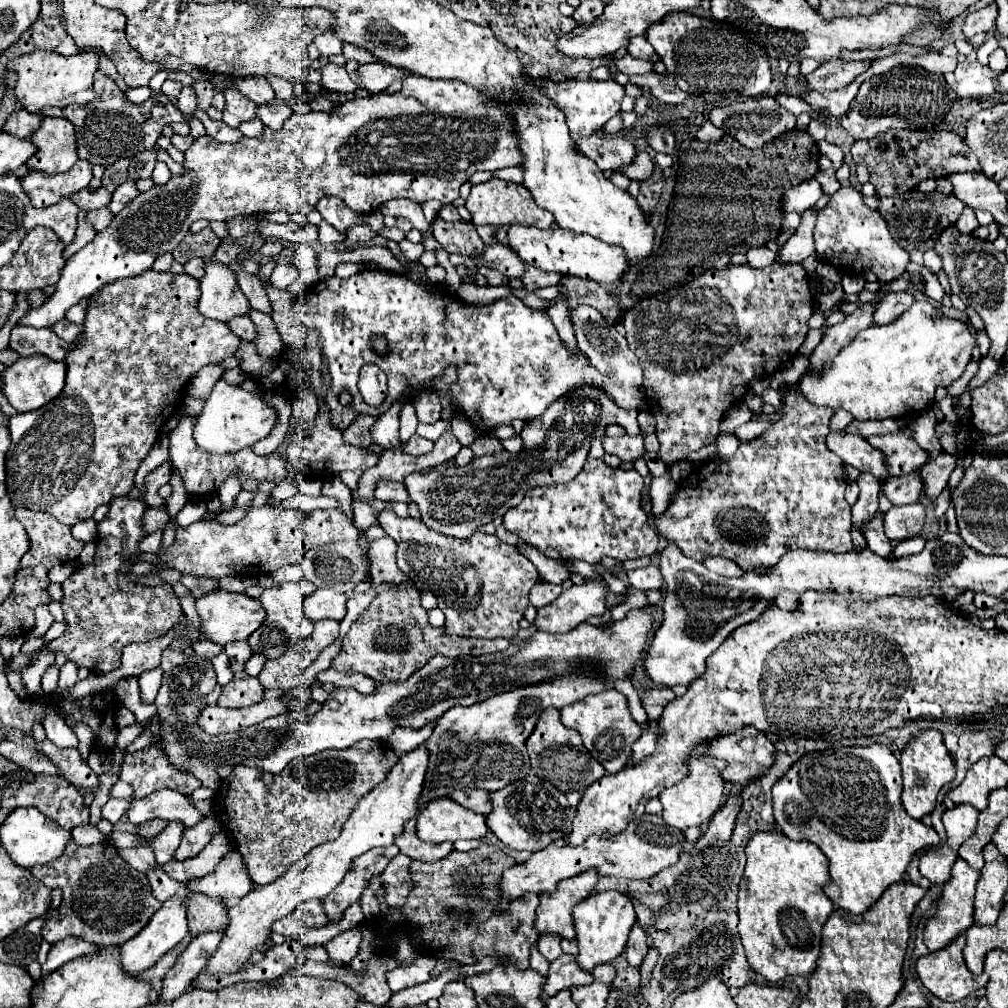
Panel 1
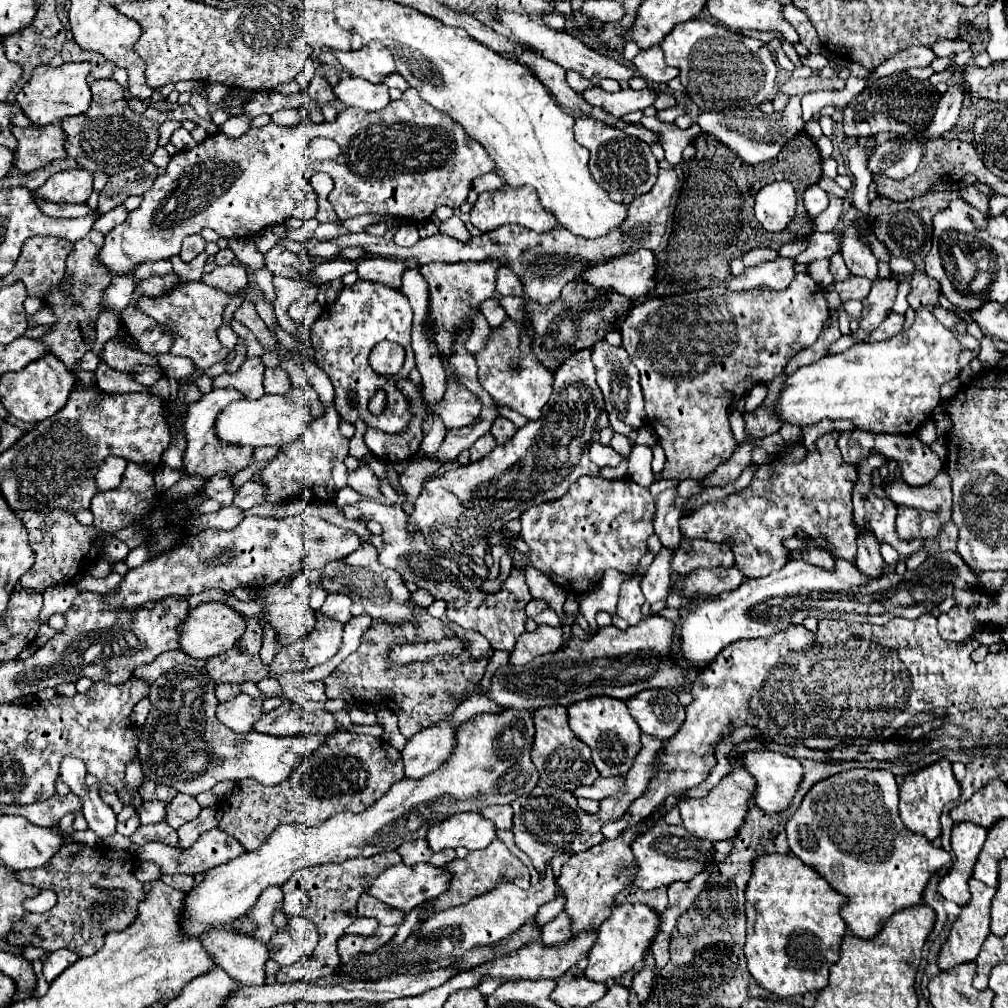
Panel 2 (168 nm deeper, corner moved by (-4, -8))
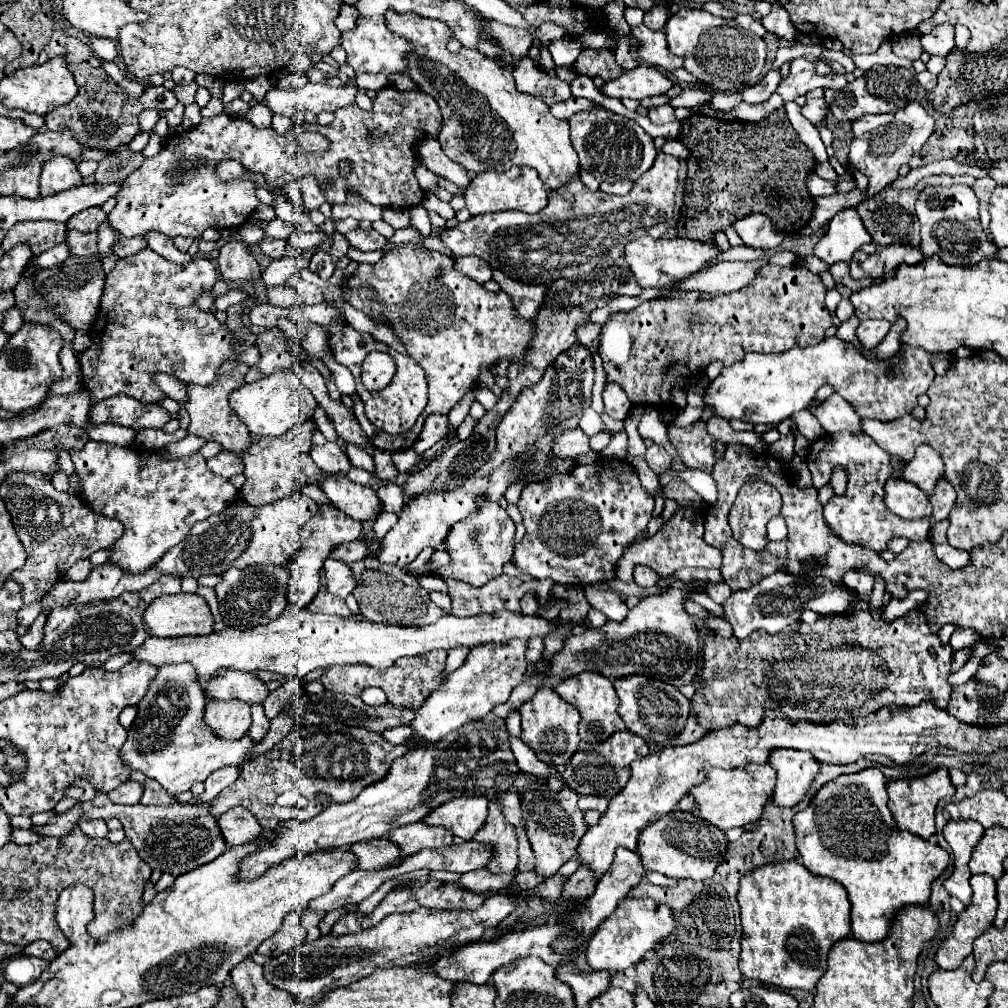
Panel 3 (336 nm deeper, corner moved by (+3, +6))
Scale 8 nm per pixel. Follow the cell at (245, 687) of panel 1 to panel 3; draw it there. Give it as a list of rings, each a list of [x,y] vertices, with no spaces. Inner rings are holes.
[[[207,700],[205,706],[205,724],[213,728],[219,736],[241,738],[251,726],[249,704],[243,700]]]

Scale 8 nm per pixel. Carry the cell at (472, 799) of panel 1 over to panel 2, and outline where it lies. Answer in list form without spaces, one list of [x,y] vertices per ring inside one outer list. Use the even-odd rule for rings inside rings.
[[[488,806],[482,810],[482,816],[492,820],[500,830],[512,830],[512,808],[510,806]]]

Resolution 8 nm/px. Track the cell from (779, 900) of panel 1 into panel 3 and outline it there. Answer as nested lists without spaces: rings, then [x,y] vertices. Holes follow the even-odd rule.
[[[781,860],[777,864],[765,864],[747,872],[741,878],[737,900],[741,906],[741,956],[739,956],[739,970],[745,978],[759,980],[769,986],[779,986],[783,990],[801,988],[801,990],[815,990],[817,980],[827,970],[827,952],[837,942],[851,934],[849,924],[849,910],[851,904],[847,900],[845,888],[829,878],[815,876],[797,860]]]

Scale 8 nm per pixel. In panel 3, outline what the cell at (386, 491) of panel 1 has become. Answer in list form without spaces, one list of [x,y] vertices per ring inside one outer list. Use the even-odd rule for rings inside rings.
[[[327,442],[325,446],[313,446],[311,458],[327,474],[347,474],[351,468],[349,456],[335,442]]]

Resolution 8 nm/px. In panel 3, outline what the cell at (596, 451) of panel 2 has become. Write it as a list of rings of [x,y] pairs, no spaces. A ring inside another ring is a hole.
[[[581,428],[567,430],[555,438],[555,444],[553,444],[553,456],[555,458],[567,458],[567,456],[577,458],[577,456],[587,454],[587,452],[591,452],[589,436]]]

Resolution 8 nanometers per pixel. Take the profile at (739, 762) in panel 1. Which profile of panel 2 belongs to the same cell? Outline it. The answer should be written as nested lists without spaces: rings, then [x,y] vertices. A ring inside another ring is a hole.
[[[748,752],[748,756],[744,758],[744,768],[756,778],[756,794],[754,794],[756,806],[760,806],[768,814],[784,812],[790,808],[792,798],[804,778],[804,768],[796,758],[778,752]]]

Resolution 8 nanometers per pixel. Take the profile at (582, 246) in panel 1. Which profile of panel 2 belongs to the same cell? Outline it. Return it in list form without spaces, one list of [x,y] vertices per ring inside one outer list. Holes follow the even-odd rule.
[[[638,250],[636,254],[626,254],[584,270],[580,280],[600,288],[614,288],[632,300],[642,300],[656,288],[656,272],[658,264],[654,252]]]

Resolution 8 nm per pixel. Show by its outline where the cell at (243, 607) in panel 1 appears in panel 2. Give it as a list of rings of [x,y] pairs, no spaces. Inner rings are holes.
[[[220,602],[198,604],[196,608],[192,608],[188,612],[182,626],[178,626],[180,650],[192,658],[208,660],[210,656],[218,656],[218,654],[224,654],[226,650],[230,650],[236,644],[236,640],[244,634],[244,630],[246,630],[244,618],[230,606],[220,604]]]

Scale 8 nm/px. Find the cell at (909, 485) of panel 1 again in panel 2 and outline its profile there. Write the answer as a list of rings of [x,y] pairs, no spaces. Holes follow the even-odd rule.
[[[873,454],[868,456],[868,458],[864,458],[862,462],[857,464],[857,474],[858,479],[854,485],[852,492],[852,516],[854,516],[854,526],[856,526],[856,532],[858,532],[858,536],[862,536],[864,532],[870,532],[870,534],[874,534],[876,536],[876,540],[882,544],[882,542],[886,542],[886,544],[890,544],[900,556],[904,556],[904,558],[908,558],[910,554],[914,554],[914,552],[918,552],[918,550],[922,550],[925,546],[925,540],[922,538],[917,538],[915,540],[908,542],[908,540],[902,540],[902,538],[898,538],[898,534],[896,534],[896,530],[894,530],[894,520],[896,520],[896,504],[892,502],[892,500],[882,500],[882,498],[878,498],[878,496],[874,496],[871,490],[871,477],[874,470],[879,470],[880,467],[886,463],[886,458],[880,454]]]

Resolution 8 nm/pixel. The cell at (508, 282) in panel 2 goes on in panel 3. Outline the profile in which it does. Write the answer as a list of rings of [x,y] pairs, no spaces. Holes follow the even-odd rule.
[[[457,256],[455,264],[459,272],[477,280],[479,284],[485,284],[487,280],[493,278],[493,268],[485,260],[479,260],[477,256]]]

